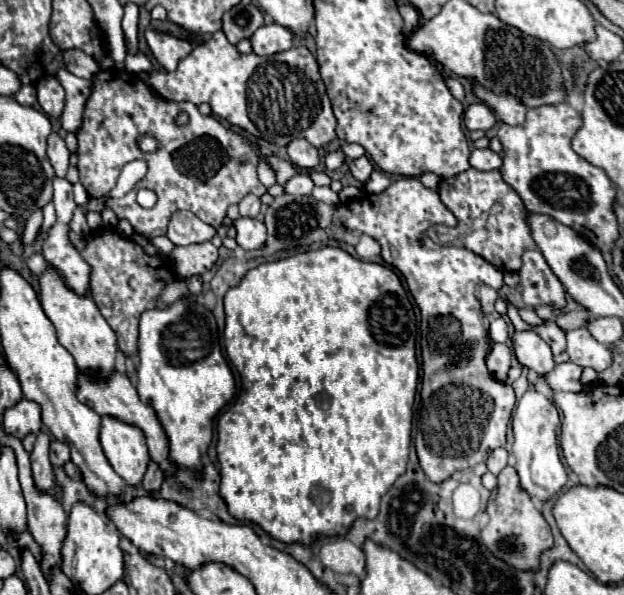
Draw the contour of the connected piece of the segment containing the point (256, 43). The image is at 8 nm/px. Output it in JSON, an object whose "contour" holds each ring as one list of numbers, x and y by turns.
{"contour":[[264,24,250,36,252,50,260,56,292,48,292,32,280,24]]}

